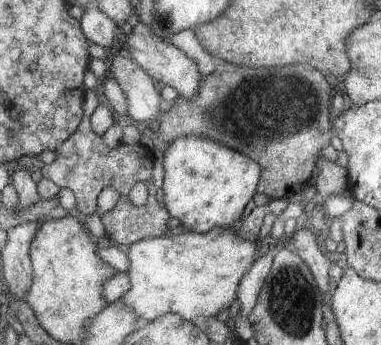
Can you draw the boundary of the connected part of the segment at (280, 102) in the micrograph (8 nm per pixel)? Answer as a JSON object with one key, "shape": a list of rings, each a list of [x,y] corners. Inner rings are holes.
{"shape":[[[216,61],[214,70],[200,80],[199,92],[194,97],[174,99],[172,107],[160,112],[156,118],[157,146],[163,149],[177,138],[192,135],[230,147],[259,163],[261,173],[256,190],[270,201],[286,200],[296,190],[300,190],[302,182],[306,184],[306,180],[310,178],[316,154],[320,152],[320,148],[330,144],[330,88],[319,70],[304,63],[263,69]]]}

